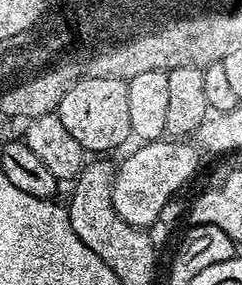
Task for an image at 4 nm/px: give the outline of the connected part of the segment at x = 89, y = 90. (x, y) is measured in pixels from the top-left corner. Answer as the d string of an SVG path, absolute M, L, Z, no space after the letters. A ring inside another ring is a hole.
M92 77L76 81L72 89L64 93L56 114L87 153L106 153L102 151L114 151L121 143L131 142L132 120L128 110L128 85L124 79Z

